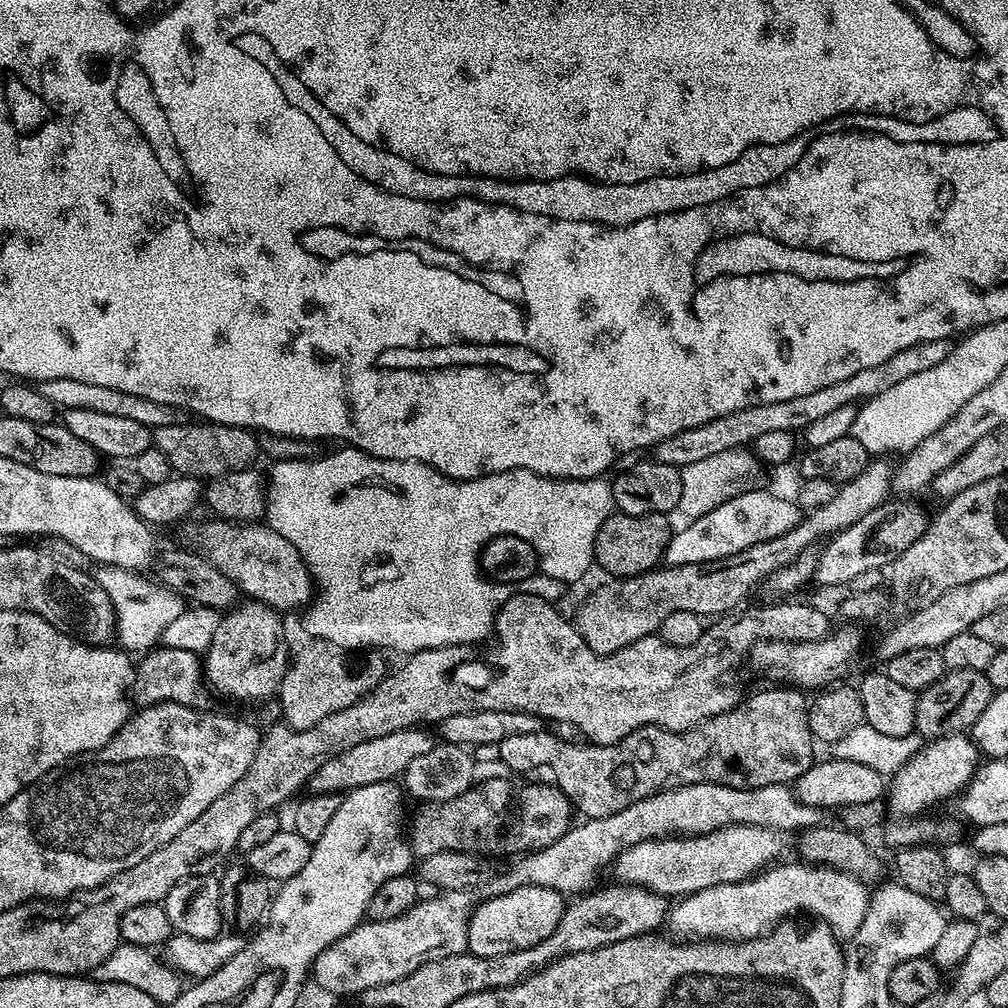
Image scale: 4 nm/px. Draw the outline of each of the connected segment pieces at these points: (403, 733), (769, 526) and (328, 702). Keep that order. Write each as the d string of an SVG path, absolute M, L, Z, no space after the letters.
M423 727L398 730L394 734L386 734L382 738L370 738L370 742L358 742L358 746L350 746L342 754L330 758L330 762L322 762L310 781L311 791L315 794L347 794L353 788L370 786L383 780L395 781L414 762L414 758L426 754L434 743L424 732Z
M769 490L742 492L716 509L702 514L688 524L689 528L673 531L672 541L664 552L664 560L669 565L701 564L711 560L721 560L727 556L737 556L742 550L770 538L786 534L802 519L802 509L796 501L778 498Z
M313 639L300 653L295 653L280 680L278 701L283 723L289 728L310 730L330 714L354 706L375 690L386 675L384 660L376 650L349 650L334 642Z

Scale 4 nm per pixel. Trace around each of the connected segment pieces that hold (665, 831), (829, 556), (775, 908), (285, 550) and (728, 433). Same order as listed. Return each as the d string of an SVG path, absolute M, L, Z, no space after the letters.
M684 784L680 788L665 788L655 792L653 796L647 796L626 806L626 810L612 812L606 818L585 819L580 822L584 824L577 823L569 828L566 834L562 834L562 838L558 838L558 842L545 848L538 848L534 852L523 853L519 858L513 859L509 863L512 865L501 876L493 878L490 892L491 895L501 896L510 890L518 890L522 886L533 884L534 886L553 888L565 894L583 894L597 883L597 881L595 882L596 875L607 864L609 867L620 853L625 852L638 842L662 840L673 836L701 836L731 824L762 826L763 828L772 828L781 834L787 834L787 832L795 833L797 830L814 828L821 823L821 820L821 809L803 804L797 798L795 791L786 784L762 786L761 788L731 788L725 784Z
M889 499L870 510L866 518L858 518L858 522L833 535L827 541L829 544L824 553L819 553L815 583L848 586L856 575L866 574L866 570L887 569L899 556L906 554L906 550L910 550L910 546L914 546L914 542L918 542L918 538L926 534L930 521L930 512L916 500L919 499Z
M777 863L737 884L710 886L685 896L677 908L675 905L671 909L670 924L680 932L689 932L692 938L751 938L769 931L785 918L795 917L795 912L809 912L841 937L853 936L868 913L869 889L856 877L833 868L795 863Z
M207 519L193 526L187 543L220 568L245 597L269 604L281 614L288 614L291 608L303 609L313 599L314 585L304 553L288 541L283 531L269 528L264 522Z
M951 339L918 342L914 346L906 346L906 350L898 350L894 358L886 358L886 362L878 362L878 366L858 370L858 374L852 374L842 382L834 382L834 386L822 386L822 390L814 390L814 394L802 394L802 398L786 398L786 402L766 402L762 406L746 406L746 410L722 414L702 426L687 428L670 438L662 438L662 442L658 442L651 449L651 459L666 466L682 469L712 454L753 445L755 440L762 438L762 434L767 434L770 430L790 430L799 433L814 422L818 422L818 418L838 410L838 406L872 400L905 378L911 378L914 374L938 366L938 362L943 362L951 354L953 347Z

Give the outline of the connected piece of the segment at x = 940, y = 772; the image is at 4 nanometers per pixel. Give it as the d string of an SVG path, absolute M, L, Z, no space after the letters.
M949 734L929 739L916 754L897 772L890 776L890 783L886 788L887 805L887 828L888 840L895 846L916 846L921 842L940 842L936 840L948 840L952 836L952 828L948 824L940 824L937 828L928 828L924 820L915 820L915 816L920 816L923 812L931 810L935 804L940 804L943 800L948 800L951 796L959 797L967 788L972 777L976 774L976 769L981 763L982 756L976 747L976 741L968 734Z

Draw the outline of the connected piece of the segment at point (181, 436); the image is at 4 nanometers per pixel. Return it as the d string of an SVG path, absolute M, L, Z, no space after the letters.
M189 422L182 426L162 426L152 433L155 448L165 454L173 473L193 476L203 482L216 480L238 470L246 470L257 462L258 440L246 428L211 422Z

